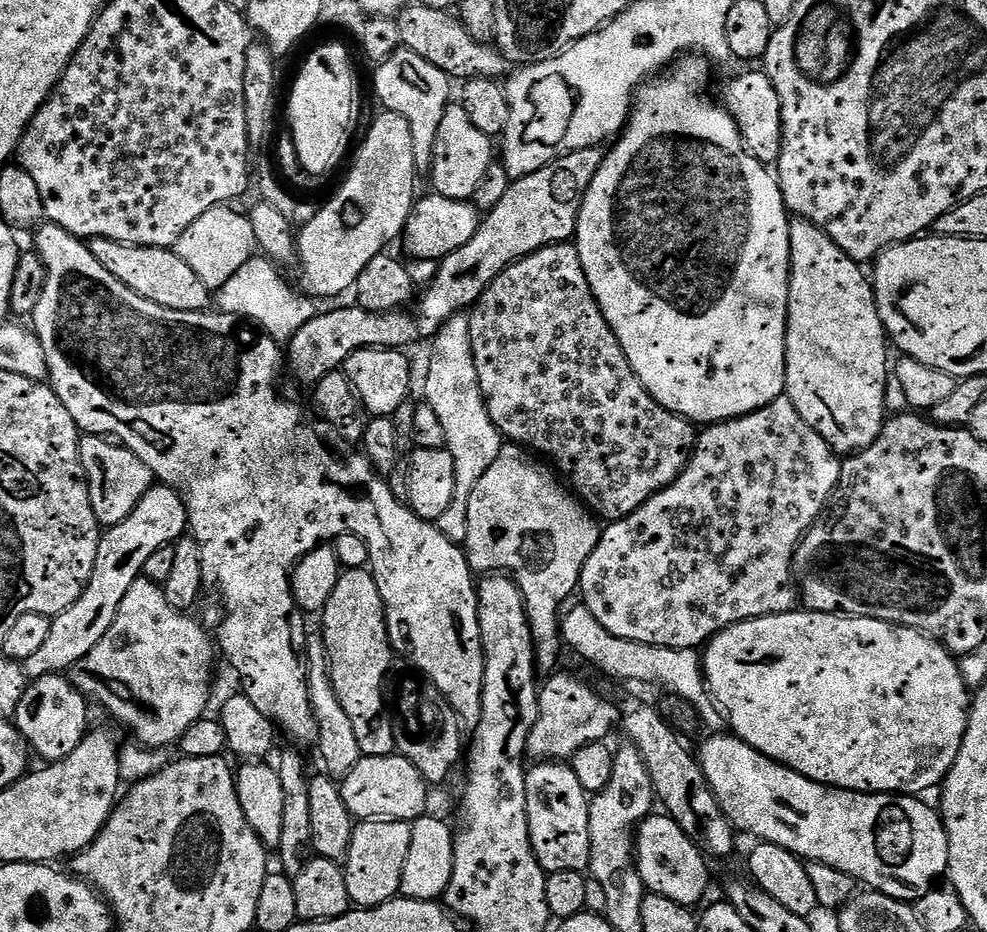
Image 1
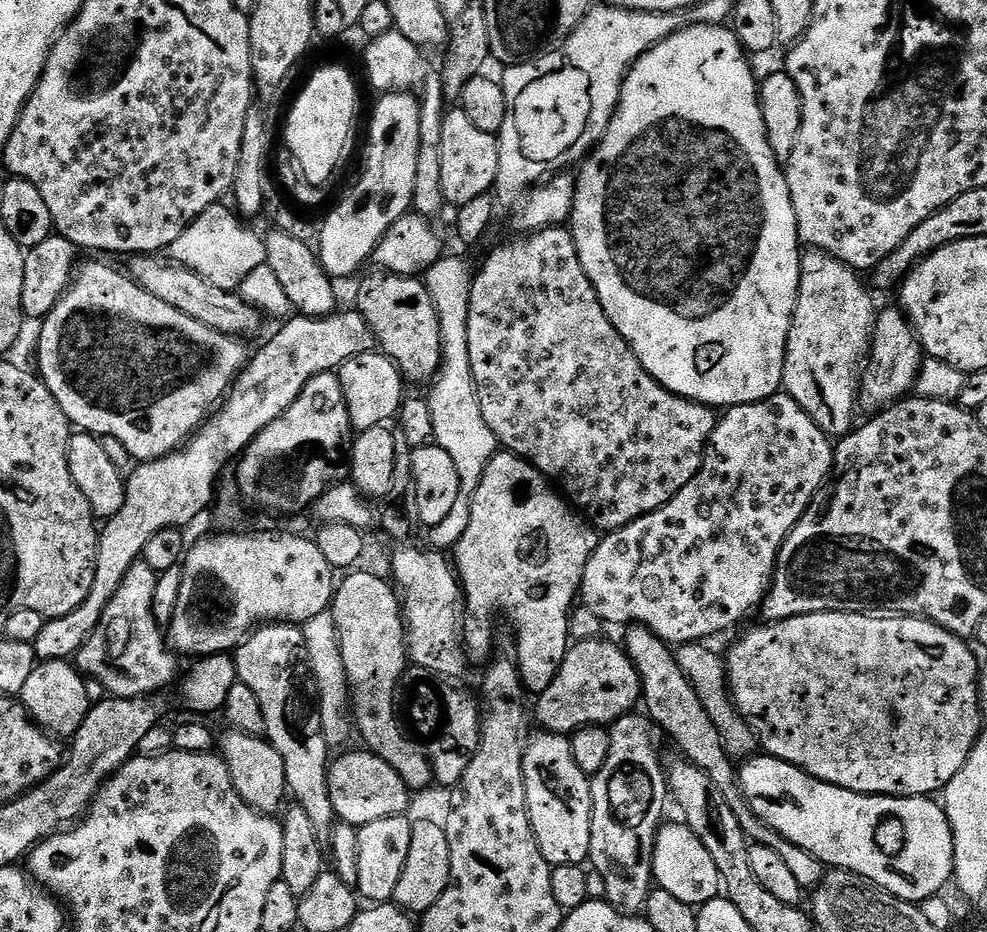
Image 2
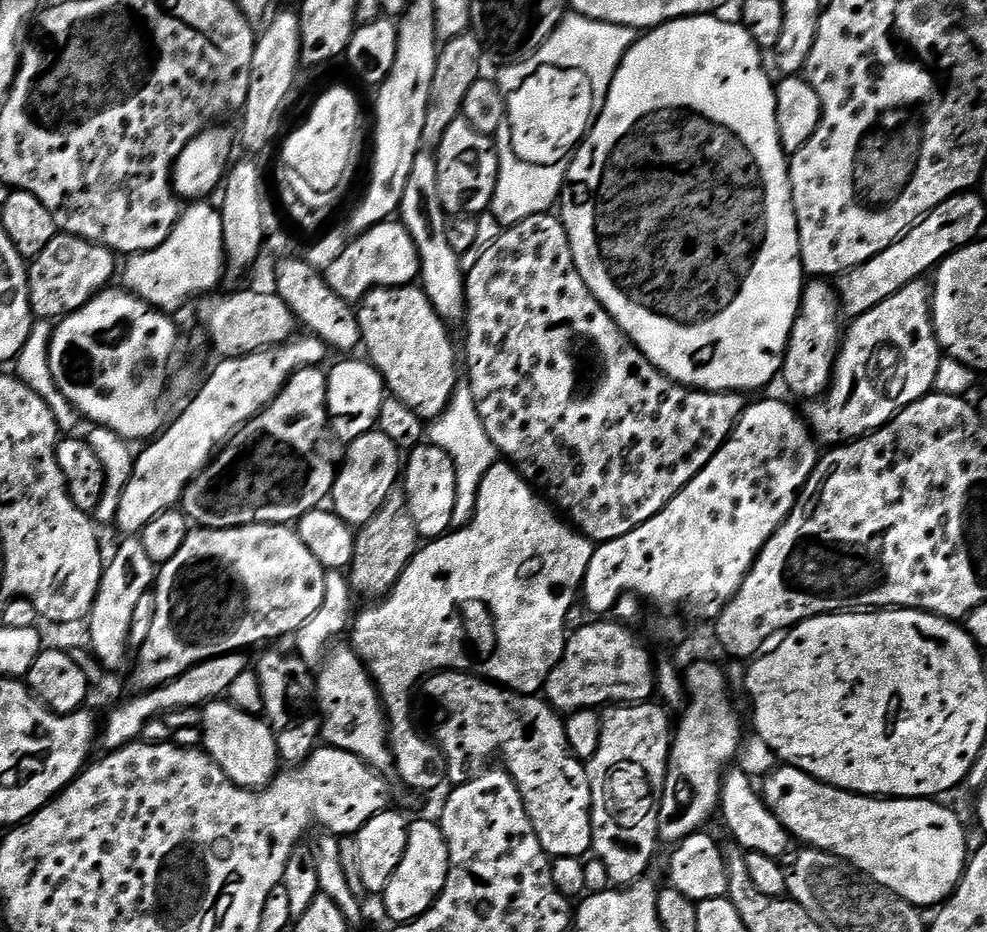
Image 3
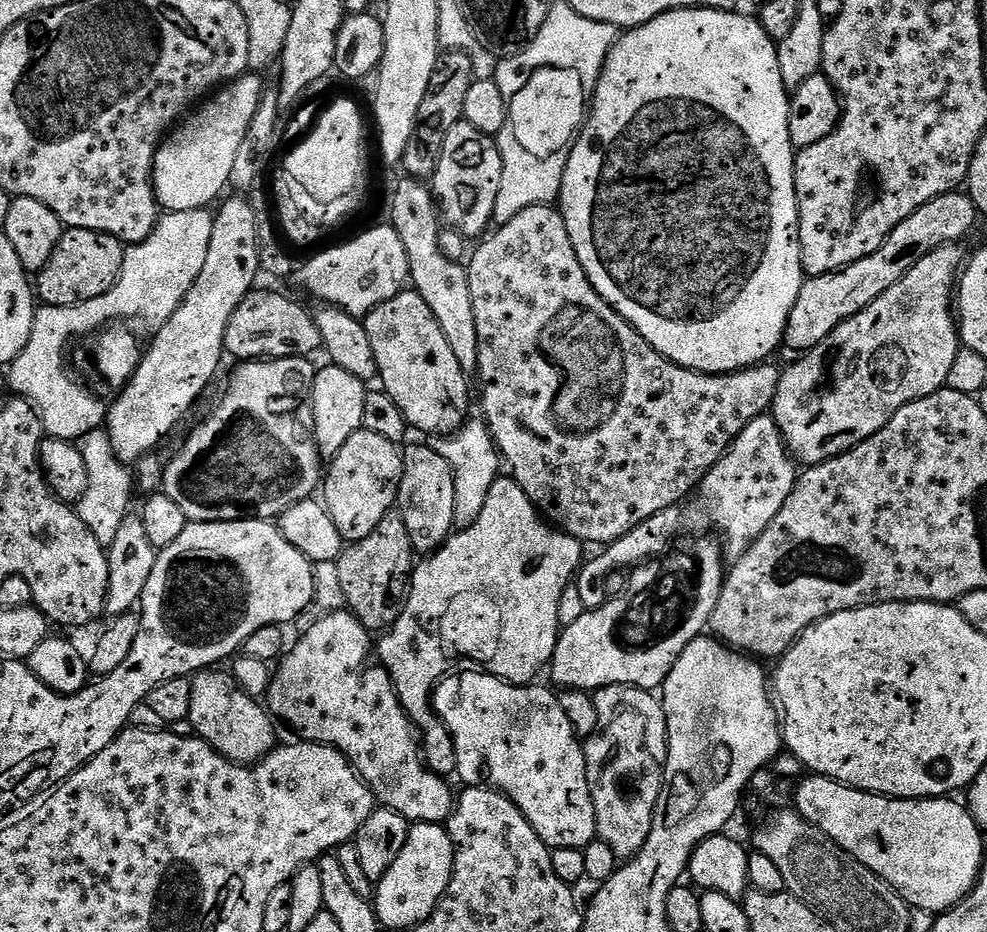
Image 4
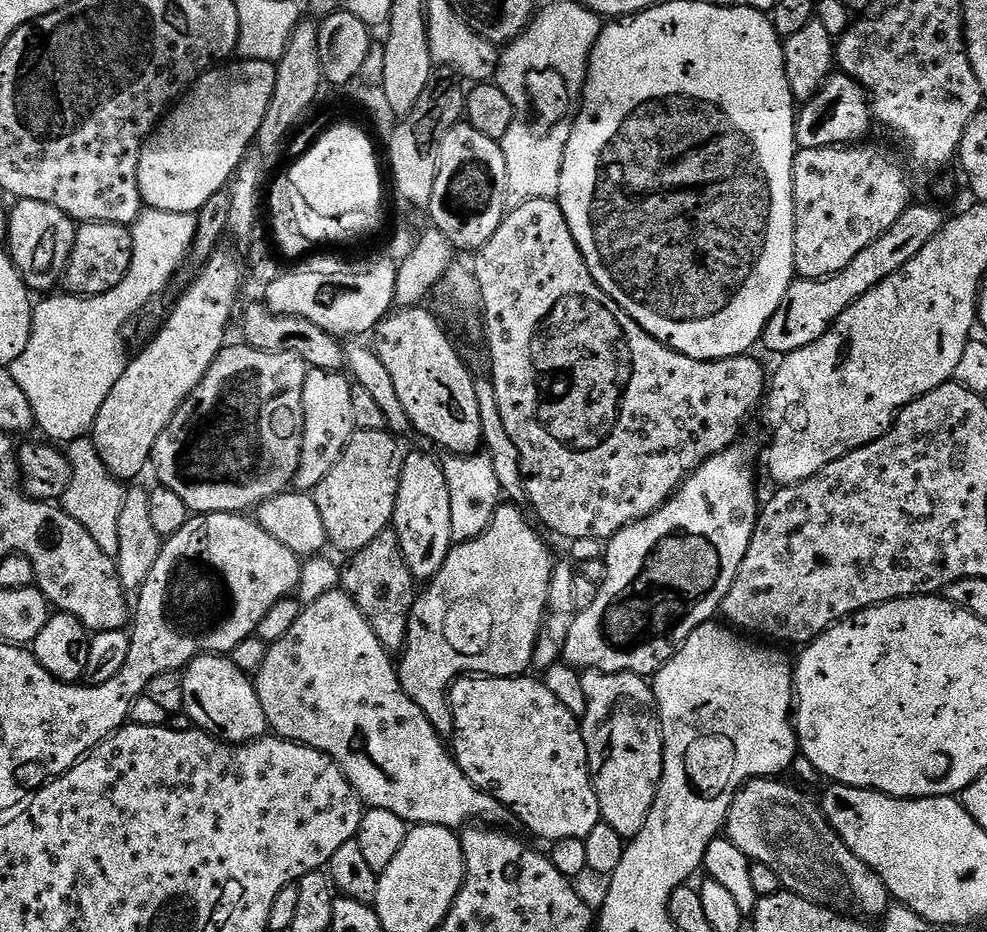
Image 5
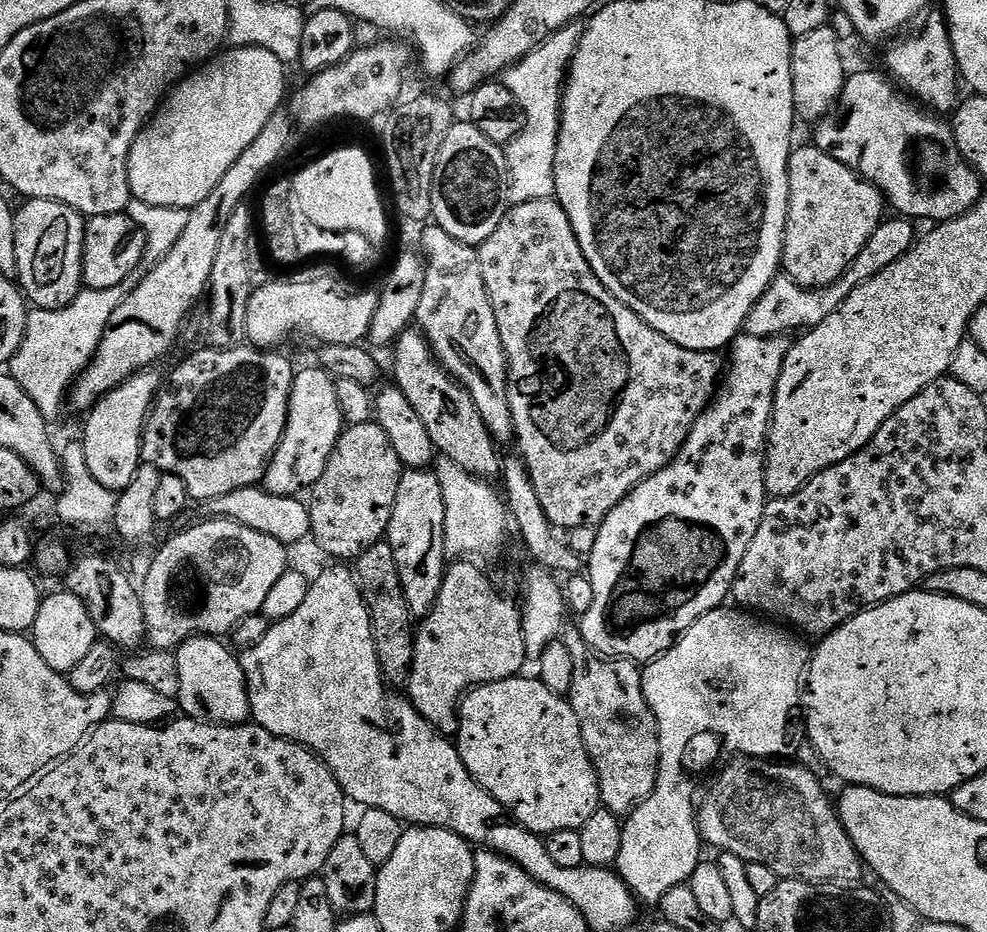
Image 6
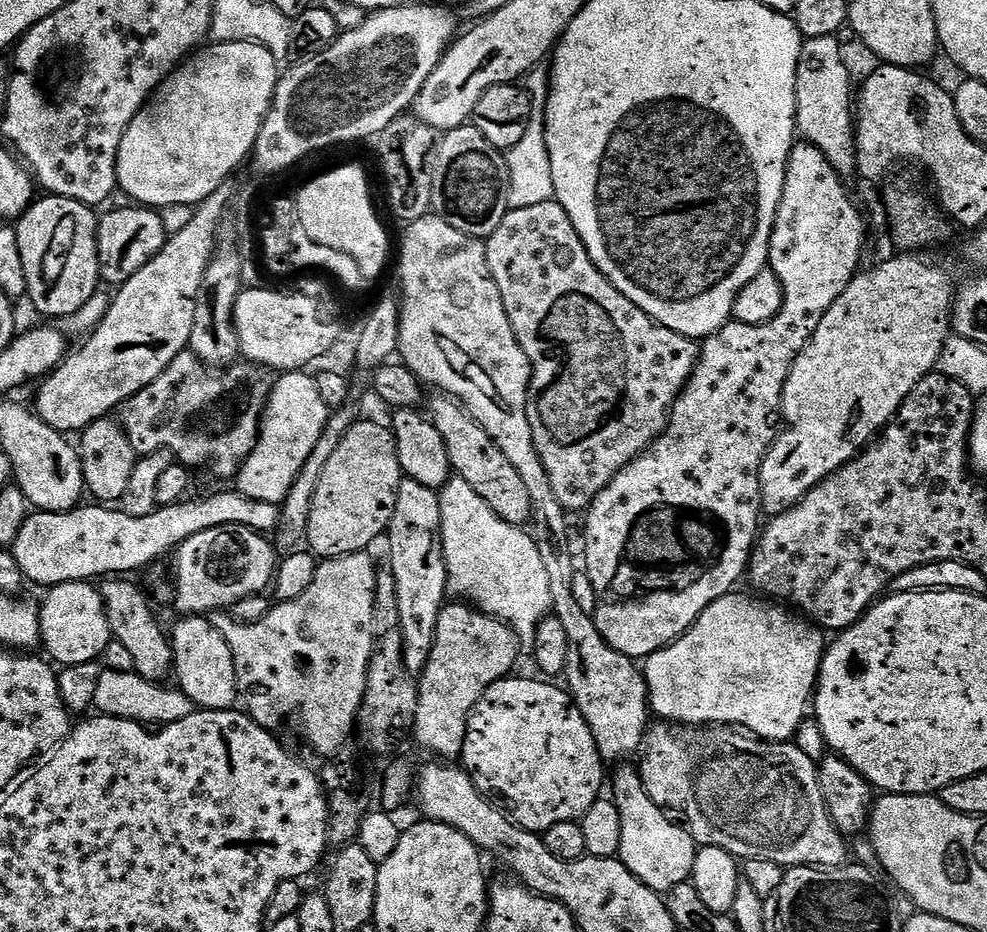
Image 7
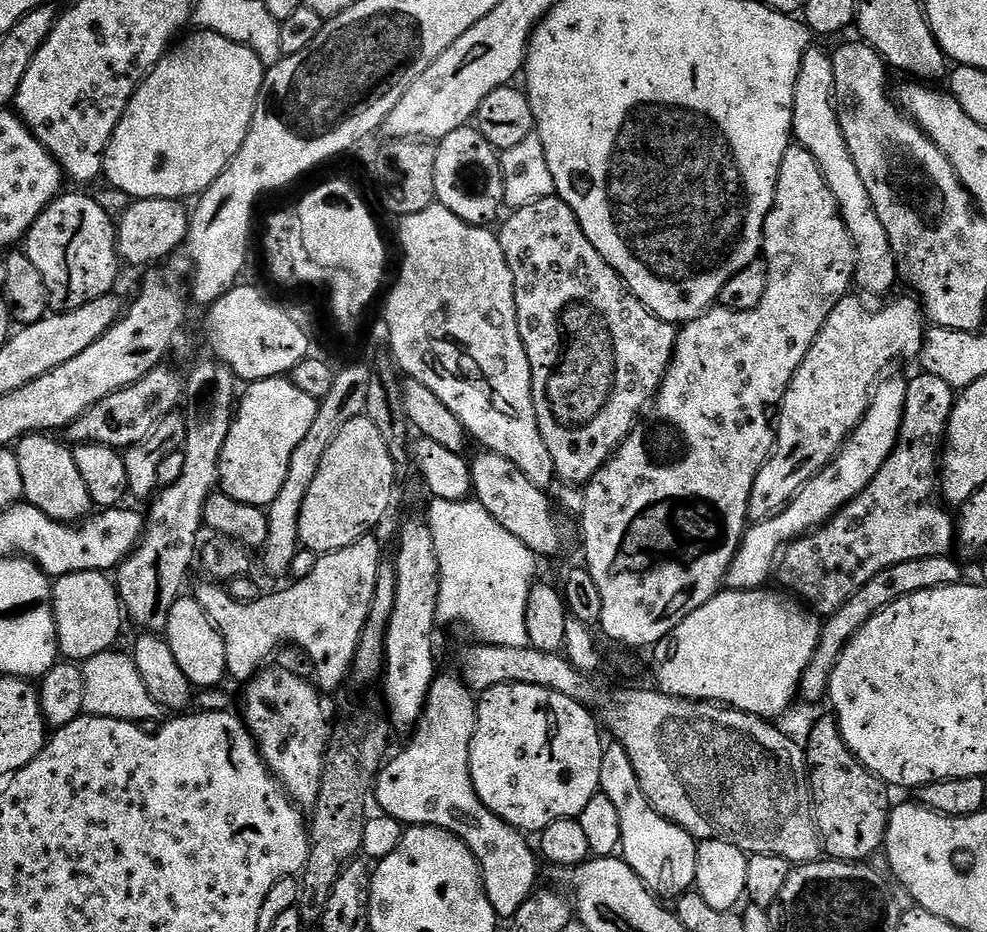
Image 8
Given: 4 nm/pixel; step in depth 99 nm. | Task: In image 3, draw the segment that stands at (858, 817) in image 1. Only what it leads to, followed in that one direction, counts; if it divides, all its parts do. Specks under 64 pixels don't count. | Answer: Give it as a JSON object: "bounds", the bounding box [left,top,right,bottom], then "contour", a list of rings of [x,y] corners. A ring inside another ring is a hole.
{"bounds":[762,766,970,910],"contour":[[[787,766],[777,767],[776,771],[771,772],[769,776],[763,777],[762,795],[764,797],[764,805],[767,806],[769,810],[771,810],[771,812],[778,818],[778,822],[782,822],[782,826],[787,830],[789,837],[796,839],[797,836],[797,838],[801,840],[799,843],[809,848],[820,848],[824,852],[832,852],[838,858],[842,858],[848,864],[852,864],[854,867],[856,867],[857,872],[864,873],[864,875],[868,876],[876,884],[882,885],[883,888],[885,888],[886,890],[890,890],[894,894],[898,894],[906,902],[910,902],[911,904],[916,905],[916,907],[921,910],[927,910],[927,908],[930,907],[931,904],[933,904],[933,906],[939,906],[943,904],[944,901],[947,900],[949,896],[951,896],[952,891],[959,886],[960,880],[963,878],[965,865],[968,863],[970,859],[970,847],[968,848],[968,836],[966,833],[964,833],[963,822],[960,821],[959,818],[956,817],[955,814],[952,813],[951,810],[948,809],[946,805],[940,804],[944,802],[937,802],[935,799],[932,798],[929,798],[927,800],[897,800],[895,798],[881,798],[878,796],[857,796],[856,793],[854,792],[847,792],[846,790],[842,790],[841,788],[835,788],[834,786],[830,786],[829,784],[824,784],[822,781],[815,780],[814,777],[812,777],[810,774],[806,774],[802,770],[798,770],[797,768],[789,768]]]}

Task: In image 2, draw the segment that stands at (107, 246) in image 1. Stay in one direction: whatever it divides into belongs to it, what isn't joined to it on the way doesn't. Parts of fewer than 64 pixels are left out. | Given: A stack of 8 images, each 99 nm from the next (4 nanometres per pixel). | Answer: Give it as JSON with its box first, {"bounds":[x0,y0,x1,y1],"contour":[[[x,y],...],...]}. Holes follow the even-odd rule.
{"bounds":[127,254,262,338],"contour":[[[137,254],[127,263],[127,275],[132,277],[135,284],[142,286],[142,290],[154,294],[154,298],[162,298],[166,306],[174,306],[174,310],[187,314],[189,318],[195,318],[202,322],[202,326],[210,326],[210,330],[218,330],[227,336],[249,338],[248,336],[254,335],[260,328],[262,313],[257,308],[247,304],[236,292],[218,290],[218,286],[206,282],[206,278],[183,268],[181,264],[163,264],[160,258],[152,254]]]}

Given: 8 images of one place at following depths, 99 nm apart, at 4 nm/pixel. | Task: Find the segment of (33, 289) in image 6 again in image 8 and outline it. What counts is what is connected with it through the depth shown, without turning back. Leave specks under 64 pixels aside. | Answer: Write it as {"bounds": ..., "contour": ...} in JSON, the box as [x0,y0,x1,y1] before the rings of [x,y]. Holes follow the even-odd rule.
{"bounds":[23,192,122,313],"contour":[[[72,192],[61,194],[49,204],[38,222],[23,241],[23,251],[34,262],[42,282],[46,284],[48,306],[53,313],[69,312],[86,302],[109,295],[120,276],[122,261],[116,248],[116,229],[113,217],[93,196]]]}

